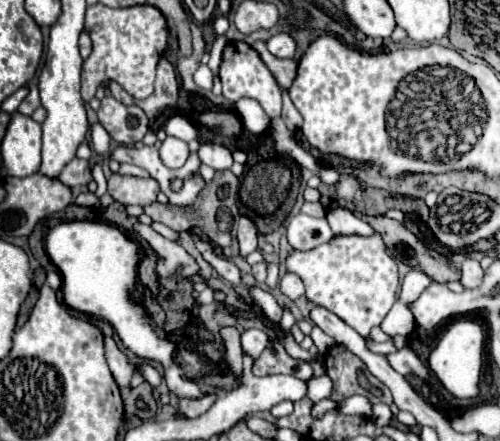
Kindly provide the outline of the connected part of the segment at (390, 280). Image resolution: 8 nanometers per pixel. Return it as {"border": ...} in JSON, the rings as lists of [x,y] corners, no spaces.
{"border":[[[380,234],[372,236],[334,236],[316,250],[292,250],[286,258],[286,270],[300,276],[306,286],[306,298],[334,312],[352,326],[364,340],[370,340],[370,330],[380,326],[388,310],[396,302],[400,284],[398,264],[388,256]]]}

